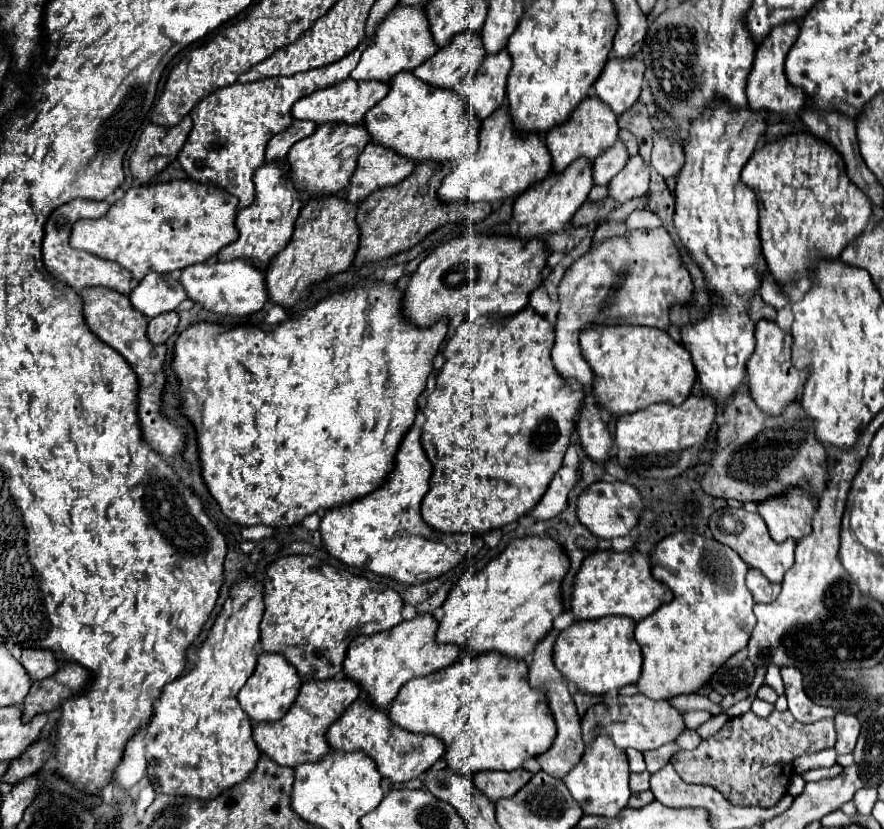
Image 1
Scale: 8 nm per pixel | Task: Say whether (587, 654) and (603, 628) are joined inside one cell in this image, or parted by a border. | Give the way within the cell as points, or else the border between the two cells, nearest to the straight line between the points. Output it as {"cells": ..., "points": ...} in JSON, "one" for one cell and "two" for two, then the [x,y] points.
{"cells":"one","points":[[598,643]]}

